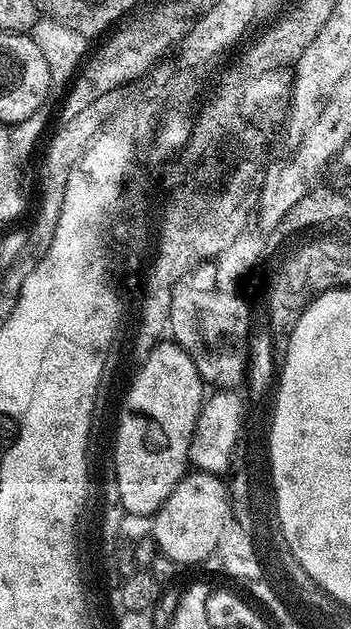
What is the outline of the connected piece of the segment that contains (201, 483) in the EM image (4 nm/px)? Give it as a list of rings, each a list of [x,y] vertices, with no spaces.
[[[195,469],[184,475],[177,485],[177,489],[173,489],[173,493],[169,493],[167,500],[162,503],[153,516],[155,524],[149,527],[150,534],[155,536],[155,543],[159,546],[162,558],[172,559],[175,563],[202,563],[203,565],[211,556],[214,556],[219,527],[222,527],[226,514],[224,498],[227,496],[227,484],[224,483],[219,487],[223,481],[218,474]]]

